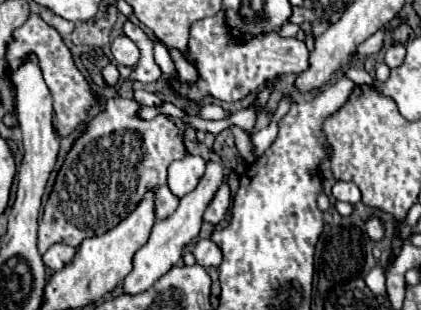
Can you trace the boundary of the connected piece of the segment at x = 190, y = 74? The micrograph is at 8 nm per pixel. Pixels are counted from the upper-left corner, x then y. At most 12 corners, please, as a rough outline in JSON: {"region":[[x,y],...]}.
{"region":[[177,49],[171,51],[177,77],[193,83],[197,71],[189,61],[181,59]]}

